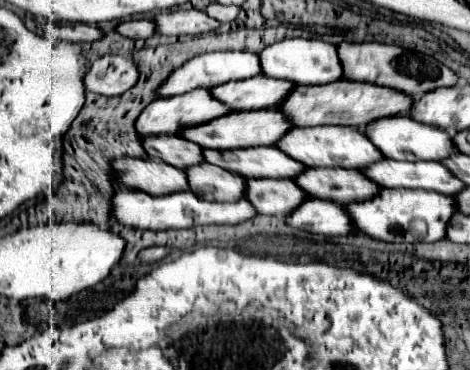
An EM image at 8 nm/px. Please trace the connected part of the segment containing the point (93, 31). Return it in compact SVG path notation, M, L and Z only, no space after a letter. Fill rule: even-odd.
M45 24L47 36L49 38L61 38L69 42L95 42L103 38L103 32L97 26L87 26L87 24L67 24L67 26L55 26L55 24Z

